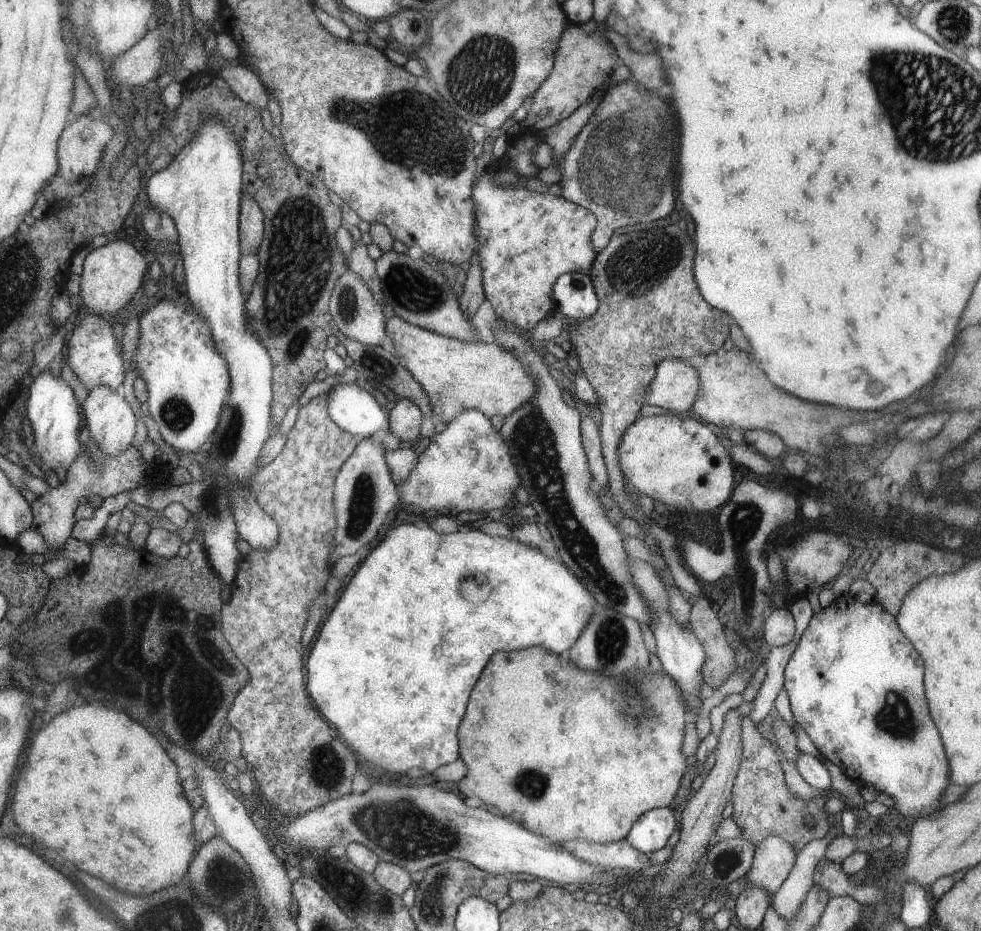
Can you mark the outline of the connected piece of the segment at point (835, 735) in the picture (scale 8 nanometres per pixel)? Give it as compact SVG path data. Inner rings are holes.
M838 598L838 600L834 600L832 605L822 609L820 612L813 613L808 628L804 631L798 646L790 653L791 657L785 668L783 688L788 693L795 722L800 724L808 733L814 746L818 748L822 756L830 760L832 764L839 766L845 776L858 785L872 784L880 793L891 796L895 800L894 807L904 816L917 816L917 818L920 818L935 815L938 811L943 810L942 798L946 794L946 788L950 786L951 768L942 736L935 720L931 716L930 706L926 694L924 694L926 676L925 660L920 658L920 654L916 652L914 646L912 641L908 640L903 629L899 627L897 618L894 618L893 614L888 614L888 611L878 600L864 604L856 598Z

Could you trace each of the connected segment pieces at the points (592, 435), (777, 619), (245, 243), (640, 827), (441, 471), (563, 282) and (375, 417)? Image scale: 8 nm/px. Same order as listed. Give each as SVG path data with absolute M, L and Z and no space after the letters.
M581 417L581 439L593 477L593 484L605 492L608 489L609 474L601 447L601 430L590 417Z
M776 608L768 613L763 622L763 638L774 648L787 645L795 635L795 620L786 608Z
M248 194L242 196L239 232L242 254L256 253L265 233L265 220L260 205Z
M672 807L648 810L639 816L626 839L636 850L647 855L664 848L668 838L678 828L674 811Z
M468 409L462 411L456 418L447 423L446 428L439 434L433 435L430 444L417 457L416 466L412 469L411 475L404 484L398 486L401 496L400 502L416 504L422 510L434 508L449 508L451 511L462 512L490 512L490 510L502 510L512 500L516 488L521 486L518 466L511 456L510 445L504 440L503 433L497 431L481 410Z
M569 272L555 283L556 310L569 318L588 318L599 310L599 297L590 274Z
M338 383L328 395L330 417L341 429L361 438L375 436L380 428L389 428L390 416L386 414L372 394L352 383Z

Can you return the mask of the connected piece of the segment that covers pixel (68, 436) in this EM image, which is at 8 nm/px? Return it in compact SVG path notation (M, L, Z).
M53 371L41 374L32 383L30 390L27 408L34 433L35 454L44 469L52 469L57 474L59 469L66 469L69 472L84 452L80 438L84 430L84 416L80 410L78 396L74 388Z

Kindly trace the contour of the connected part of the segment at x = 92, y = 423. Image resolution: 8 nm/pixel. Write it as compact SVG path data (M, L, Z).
M106 385L99 386L90 392L83 405L90 434L106 454L118 456L132 445L137 420L122 391L116 391Z

